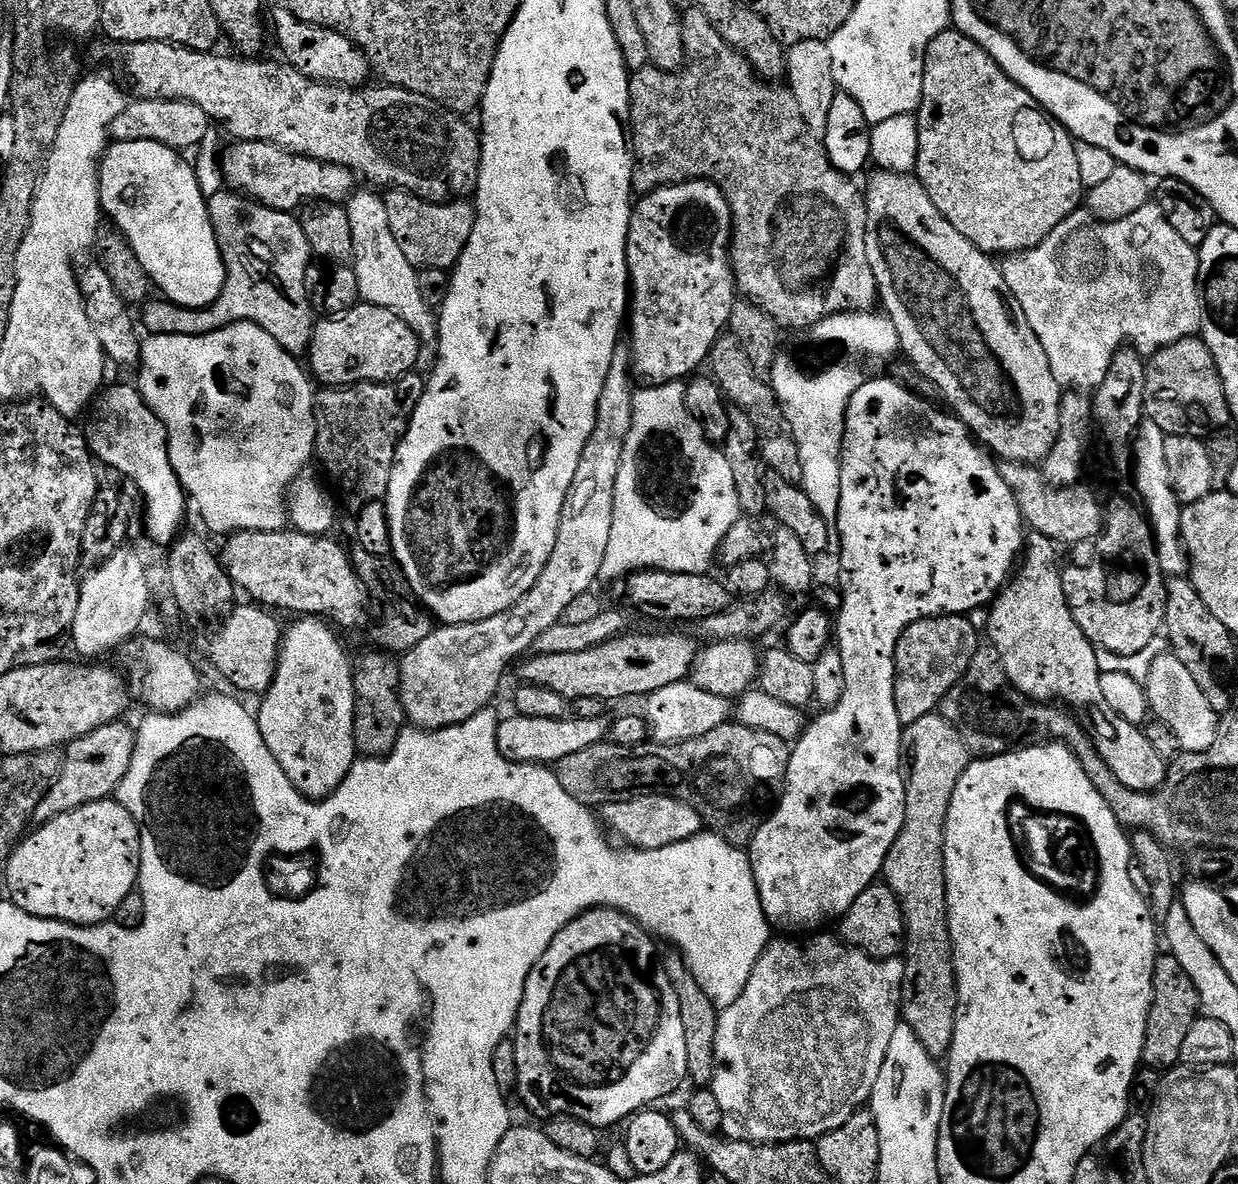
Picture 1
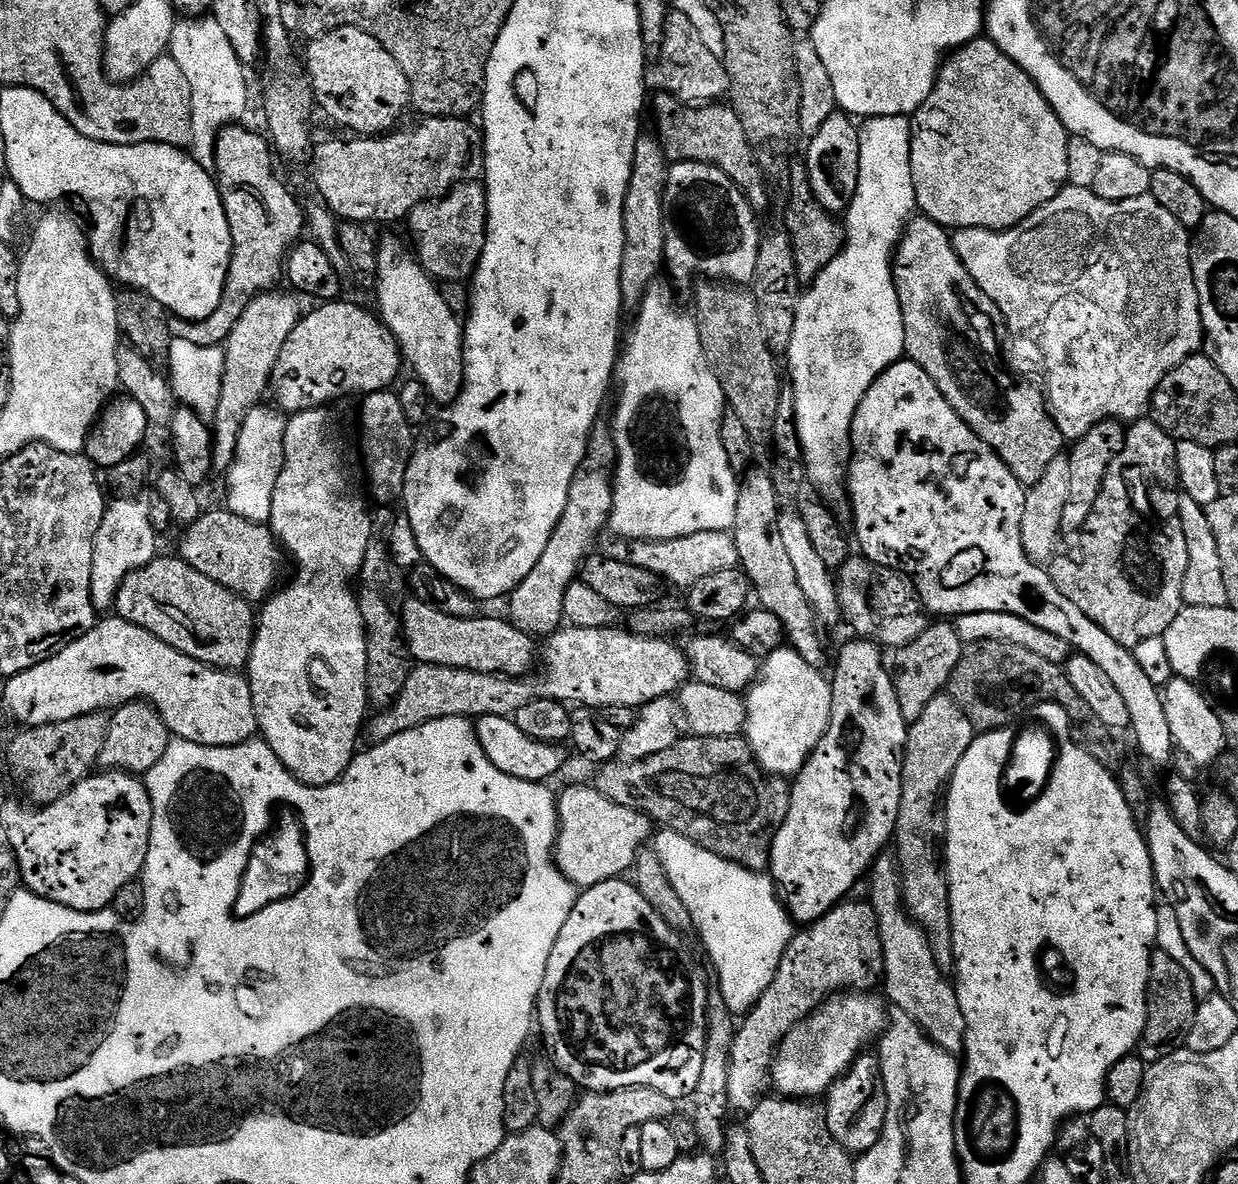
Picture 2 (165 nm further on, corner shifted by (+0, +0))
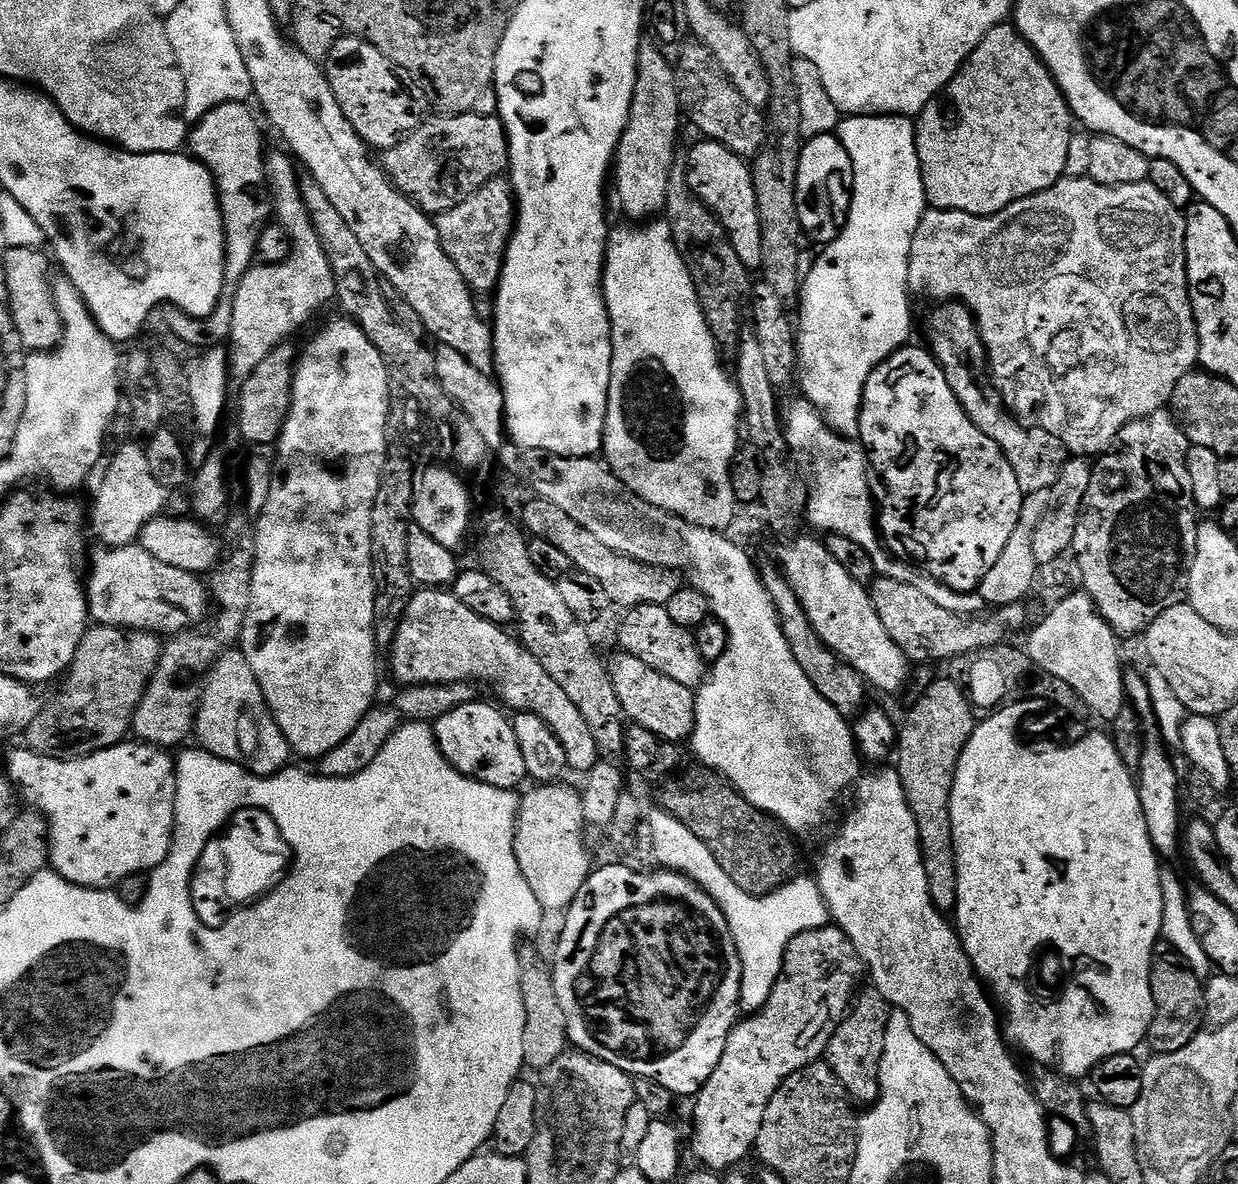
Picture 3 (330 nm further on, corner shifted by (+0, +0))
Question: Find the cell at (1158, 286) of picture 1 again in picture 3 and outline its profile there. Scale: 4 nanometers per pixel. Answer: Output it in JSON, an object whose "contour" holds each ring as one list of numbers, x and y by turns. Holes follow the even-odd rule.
{"contour":[[1065,178,1057,182,1050,190,1042,190,1042,194,1034,194,1030,198,1022,198,1018,202,1014,202,1006,210,1002,210,993,216,975,216,974,214,966,214,965,212,943,212,940,208,929,207,925,211,924,216,920,219,918,230,912,239,912,254,910,256,910,274,908,275,908,287,913,293,916,292,920,296,929,296,930,299,936,300,932,302,962,302,966,305,972,315,976,318,976,324,980,327,980,337,984,343,984,349,988,354,996,356,996,346,1006,346,1006,344,1018,344,1018,340,1024,340,1028,336,1030,330,1038,330,1038,320,1042,320,1042,330,1058,330,1054,336,1050,336,1048,340,1048,350,1044,354,1044,362,1034,364,1032,368,991,368,990,379,996,385,996,391,999,392,1001,401,1005,408,1012,413,1013,416,1024,422,1031,422,1035,427,1046,430,1050,434,1054,434,1054,438,1058,438,1064,443,1069,453,1083,456,1085,458,1096,458,1101,454,1109,451,1113,447,1116,435,1127,426,1130,422,1141,420,1144,416,1149,416,1155,412,1163,412,1172,403,1172,395,1174,394,1174,386,1178,386,1178,382,1182,382,1182,378,1187,372,1193,371,1197,367,1200,358,1200,339,1198,338,1198,330,1196,329,1196,319,1194,318,1194,310,1190,302,1190,294,1188,293,1188,267,1186,266,1186,222,1184,221,1185,213,1174,206,1174,202,1170,202,1170,198,1166,198,1166,194,1162,194,1162,190,1158,190,1153,184,1142,183,1134,186,1102,186,1098,182,1087,178],[1062,320,1062,322,1060,322],[1070,320,1070,322,1066,322],[1050,322,1058,322,1062,326,1050,326],[1038,366,1038,368,1036,368],[1088,368,1088,370,1086,370]]}

